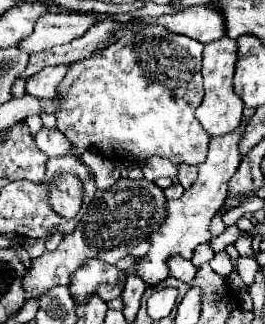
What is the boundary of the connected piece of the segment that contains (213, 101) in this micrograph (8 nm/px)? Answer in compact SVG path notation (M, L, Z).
M222 37L204 45L204 61L202 61L202 77L204 77L204 99L196 109L196 119L210 135L224 135L234 131L240 125L244 103L232 89L232 75L236 63L236 41L230 37Z

